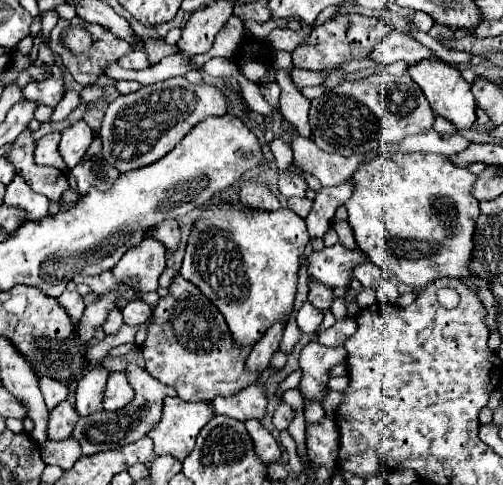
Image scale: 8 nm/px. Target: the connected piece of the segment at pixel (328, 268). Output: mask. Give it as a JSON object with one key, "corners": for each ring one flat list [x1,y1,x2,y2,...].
{"corners":[[334,244,308,258,308,274,330,288,346,288,352,278,352,268,366,260,362,250,348,250,342,244]]}

